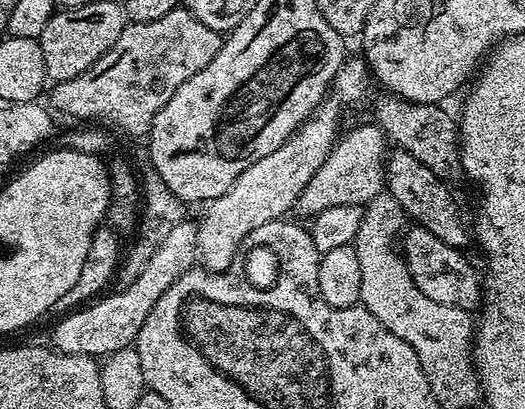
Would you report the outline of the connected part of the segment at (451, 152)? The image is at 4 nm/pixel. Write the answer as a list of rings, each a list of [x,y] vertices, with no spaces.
[[[382,94],[374,104],[374,116],[378,119],[375,120],[377,127],[382,129],[382,135],[391,145],[424,162],[424,166],[428,166],[428,170],[442,181],[451,182],[463,175],[460,128],[455,117],[453,120],[444,109],[436,104],[417,104],[402,96]]]

